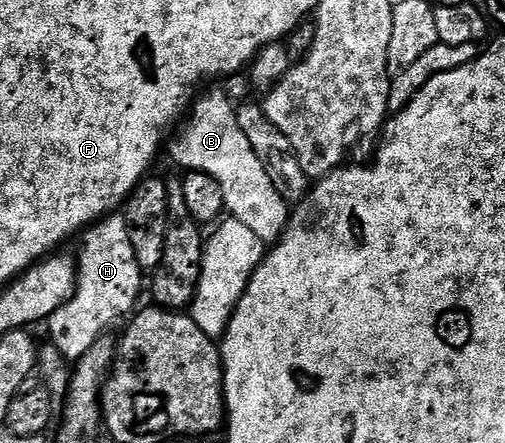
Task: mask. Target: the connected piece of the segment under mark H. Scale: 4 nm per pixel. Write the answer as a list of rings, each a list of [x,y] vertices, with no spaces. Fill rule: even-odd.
[[[109,214],[92,225],[83,239],[76,259],[78,277],[73,297],[46,320],[49,342],[71,363],[87,354],[108,329],[118,321],[124,321],[135,310],[144,277],[144,271],[136,263],[130,229],[123,214]]]

